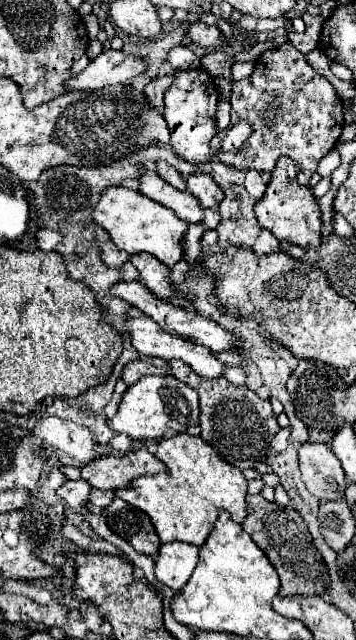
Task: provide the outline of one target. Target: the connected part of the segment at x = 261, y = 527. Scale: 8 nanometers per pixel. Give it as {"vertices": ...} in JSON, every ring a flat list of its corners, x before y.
{"vertices":[[247,494,247,518,243,520,243,530,253,538,253,542,267,554,269,562,275,566,281,580,279,596,321,596,327,590,327,566,313,546,307,524,297,510,267,502,261,494]]}

